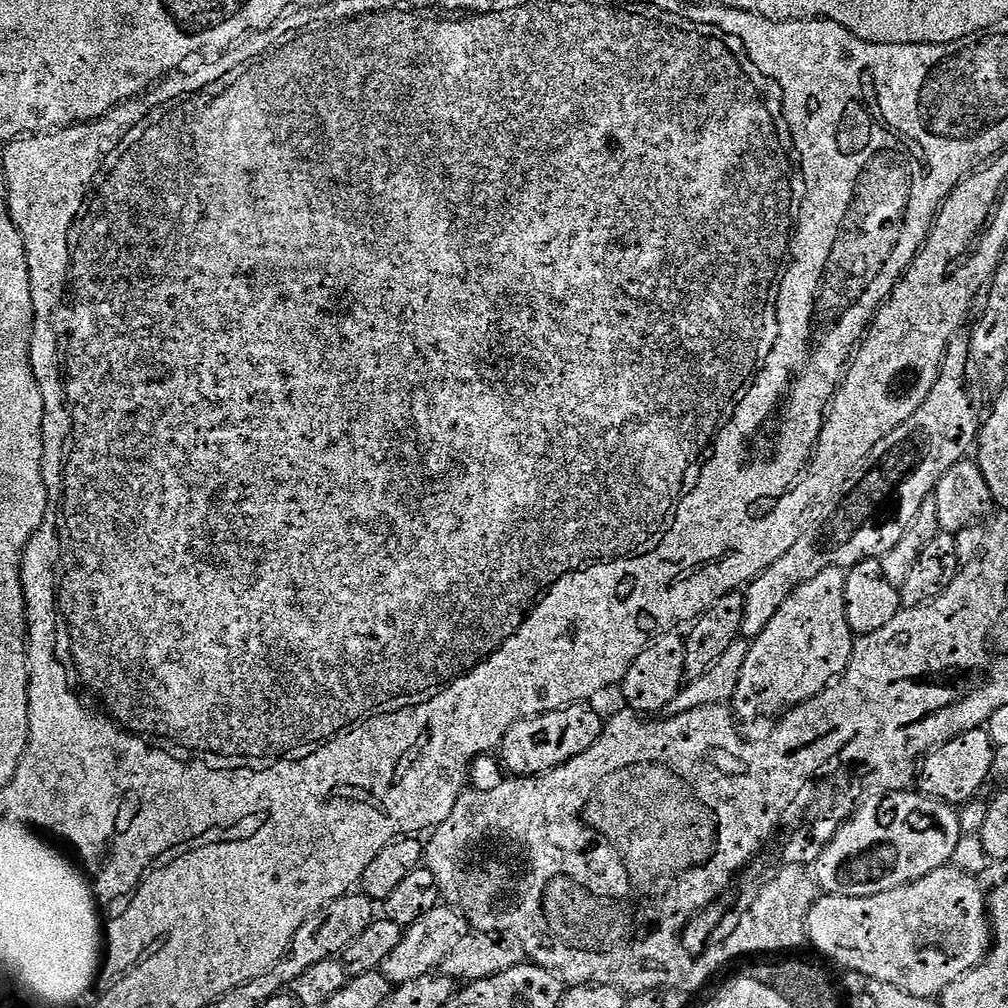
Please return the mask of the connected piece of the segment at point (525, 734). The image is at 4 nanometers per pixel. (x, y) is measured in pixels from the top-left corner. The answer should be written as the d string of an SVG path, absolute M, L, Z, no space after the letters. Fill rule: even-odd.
M587 703L568 704L553 712L541 716L531 716L506 730L504 740L498 749L498 756L504 759L513 777L541 776L544 772L554 770L578 754L586 754L604 729L604 720Z

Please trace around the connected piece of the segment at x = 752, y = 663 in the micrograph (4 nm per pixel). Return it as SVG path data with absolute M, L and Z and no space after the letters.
M827 568L814 574L810 582L802 582L802 586L798 586L794 594L790 594L786 602L782 602L782 606L778 606L778 614L770 618L766 630L762 630L762 634L758 634L749 643L746 663L742 666L742 678L738 678L738 690L730 701L733 713L741 721L764 720L767 716L779 717L785 710L805 704L810 698L817 696L832 681L839 680L848 668L854 634L846 622L847 577L847 571L843 568Z

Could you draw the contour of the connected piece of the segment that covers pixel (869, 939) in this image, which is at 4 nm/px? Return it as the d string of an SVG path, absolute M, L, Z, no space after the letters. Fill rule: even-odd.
M945 866L934 870L934 874L926 874L926 878L918 878L918 882L898 886L894 890L886 890L886 894L874 894L873 896L863 896L862 898L850 898L848 896L821 895L816 901L816 905L810 910L808 915L808 940L824 956L829 956L832 960L837 960L844 968L849 968L852 972L864 976L868 980L881 980L890 982L894 986L903 988L912 996L927 996L929 998L939 997L962 974L966 974L972 968L979 966L984 957L988 955L988 950L992 946L992 926L988 918L988 902L985 889L980 889L981 882L975 875L964 872L955 866Z

